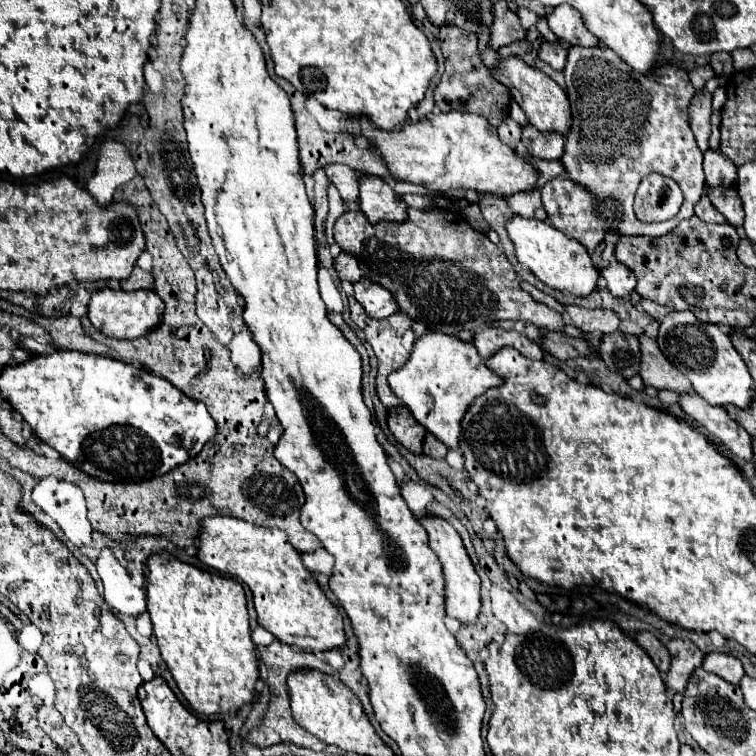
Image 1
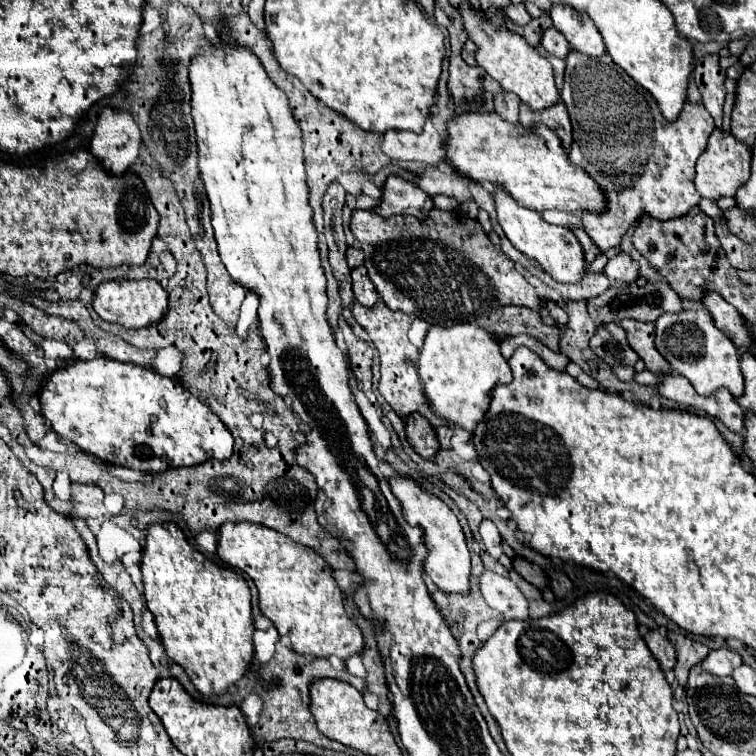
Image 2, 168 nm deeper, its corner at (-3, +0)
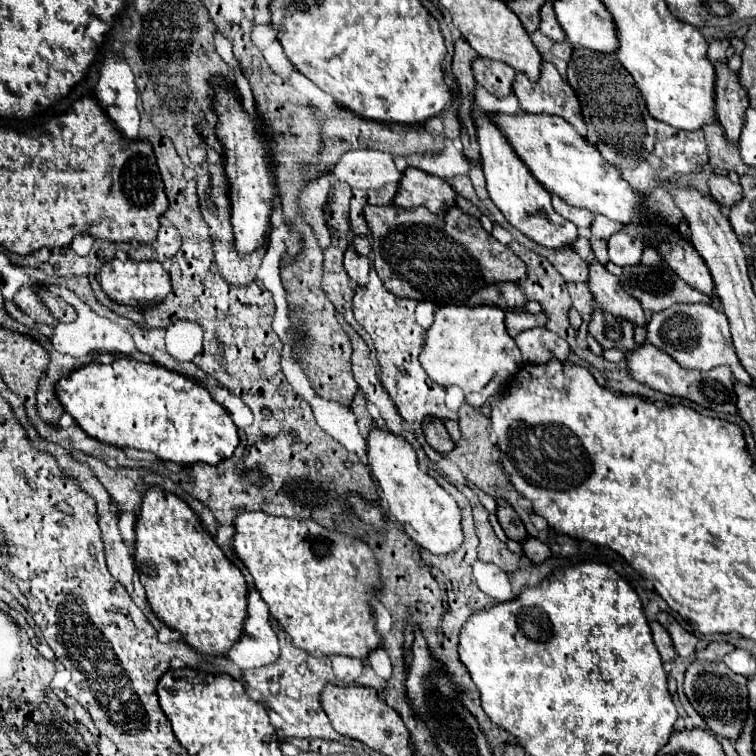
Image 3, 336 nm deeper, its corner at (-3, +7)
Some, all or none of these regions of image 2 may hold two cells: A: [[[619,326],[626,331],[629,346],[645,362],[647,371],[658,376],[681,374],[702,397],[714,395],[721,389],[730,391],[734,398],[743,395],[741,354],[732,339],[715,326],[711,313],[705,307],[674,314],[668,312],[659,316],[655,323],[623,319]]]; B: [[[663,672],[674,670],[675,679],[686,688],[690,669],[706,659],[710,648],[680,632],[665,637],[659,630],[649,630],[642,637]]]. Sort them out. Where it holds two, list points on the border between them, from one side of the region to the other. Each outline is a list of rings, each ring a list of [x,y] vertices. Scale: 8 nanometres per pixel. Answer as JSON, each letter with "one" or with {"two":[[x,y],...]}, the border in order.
{"A":{"two":[[654,323],[655,348],[668,363],[672,372]]},"B":{"two":[[667,636],[666,638],[675,651],[674,669]]}}

